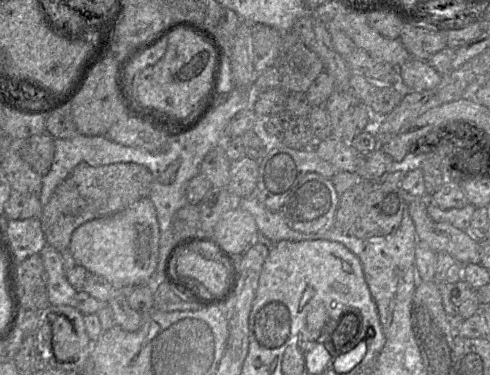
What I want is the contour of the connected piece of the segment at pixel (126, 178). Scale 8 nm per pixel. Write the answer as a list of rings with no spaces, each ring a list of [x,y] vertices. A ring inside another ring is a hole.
[[[120,162],[102,166],[79,163],[55,188],[39,216],[48,246],[67,252],[75,229],[83,223],[113,215],[138,200],[149,197],[152,173],[144,165]]]

